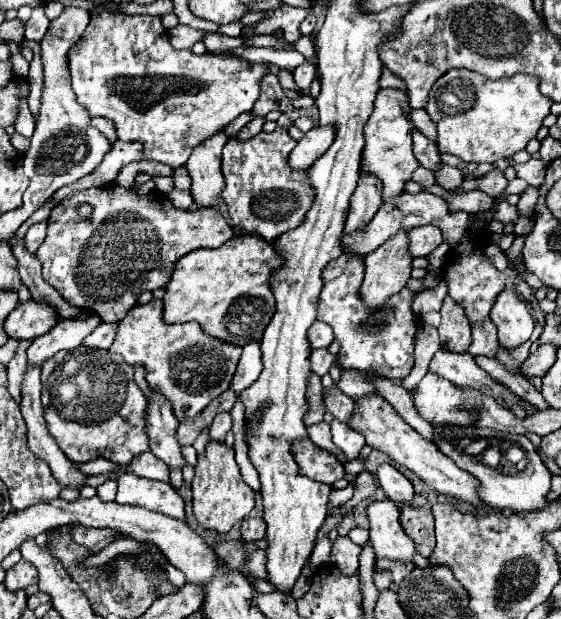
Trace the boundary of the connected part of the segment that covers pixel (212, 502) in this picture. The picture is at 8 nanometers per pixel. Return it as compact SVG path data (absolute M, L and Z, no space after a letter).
M210 441L206 451L198 455L196 475L192 479L194 493L194 515L198 523L206 529L214 529L218 533L228 533L232 525L244 519L254 509L254 491L244 483L238 463L234 461L234 449L226 447L224 441Z

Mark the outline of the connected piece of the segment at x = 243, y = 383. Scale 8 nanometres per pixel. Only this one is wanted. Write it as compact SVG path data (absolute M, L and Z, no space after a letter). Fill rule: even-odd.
M252 341L244 347L244 353L240 357L236 375L232 379L232 391L242 393L248 385L252 385L252 381L256 381L256 377L260 375L262 369L262 355L260 355L260 343Z

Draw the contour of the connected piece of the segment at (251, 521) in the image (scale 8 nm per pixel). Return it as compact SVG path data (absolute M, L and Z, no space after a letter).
M246 517L242 521L242 539L252 543L258 539L264 539L266 535L266 523L260 517Z

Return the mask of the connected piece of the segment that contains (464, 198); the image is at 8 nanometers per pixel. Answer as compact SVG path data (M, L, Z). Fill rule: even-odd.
M437 183L429 188L423 188L424 191L444 198L450 211L466 211L470 215L476 215L480 211L488 211L494 203L494 197L482 193L482 191L468 191L462 195L451 195Z

